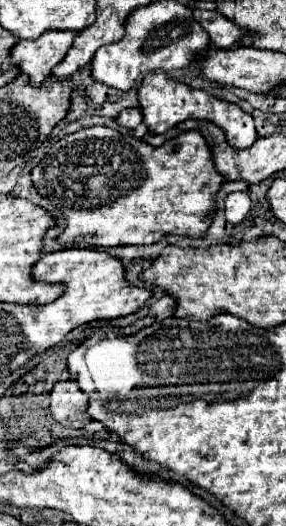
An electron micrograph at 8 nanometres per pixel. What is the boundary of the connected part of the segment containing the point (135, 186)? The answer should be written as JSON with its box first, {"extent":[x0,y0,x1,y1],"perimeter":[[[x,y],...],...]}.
{"extent":[31,126,225,248],"perimeter":[[[107,126],[83,128],[75,134],[61,138],[53,150],[31,172],[41,196],[57,204],[65,212],[67,228],[59,236],[59,244],[87,244],[99,248],[129,246],[129,244],[155,244],[165,234],[179,234],[201,238],[211,226],[211,212],[215,210],[217,192],[225,178],[217,172],[211,156],[211,148],[197,130],[183,132],[163,146],[153,148],[147,142],[119,134]]]}

